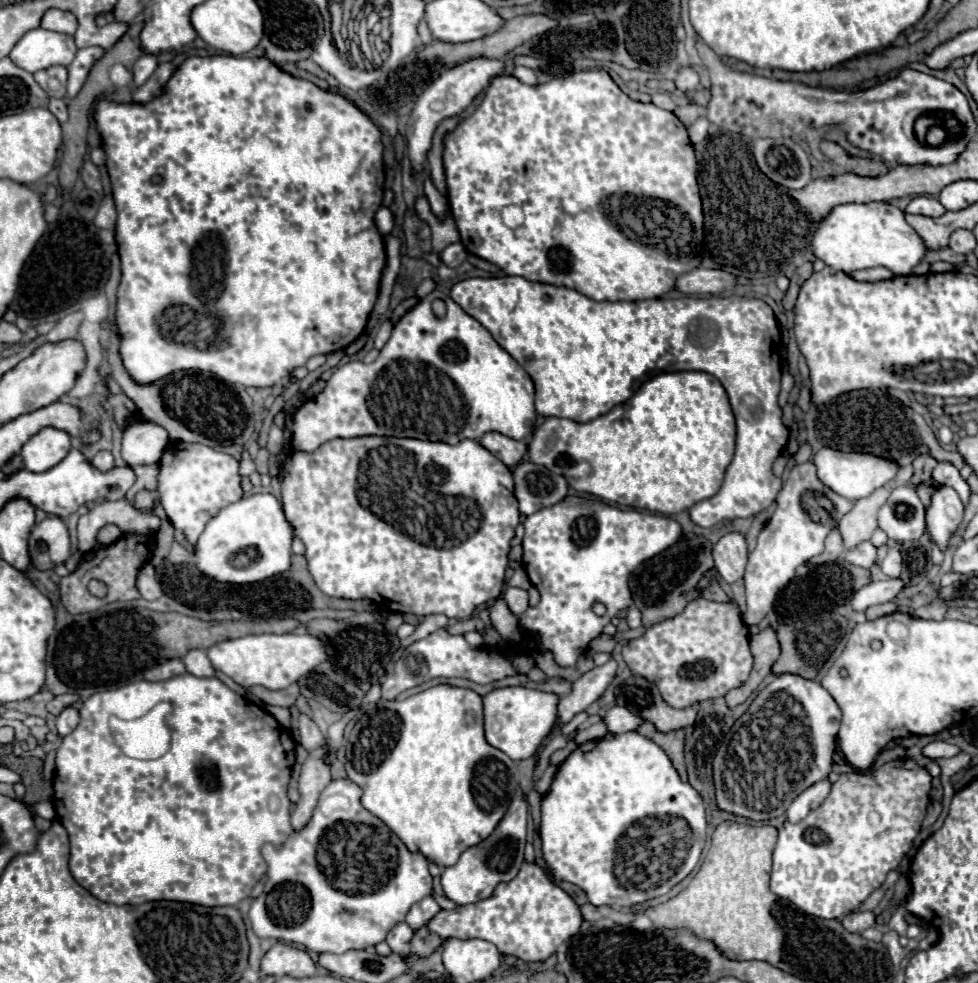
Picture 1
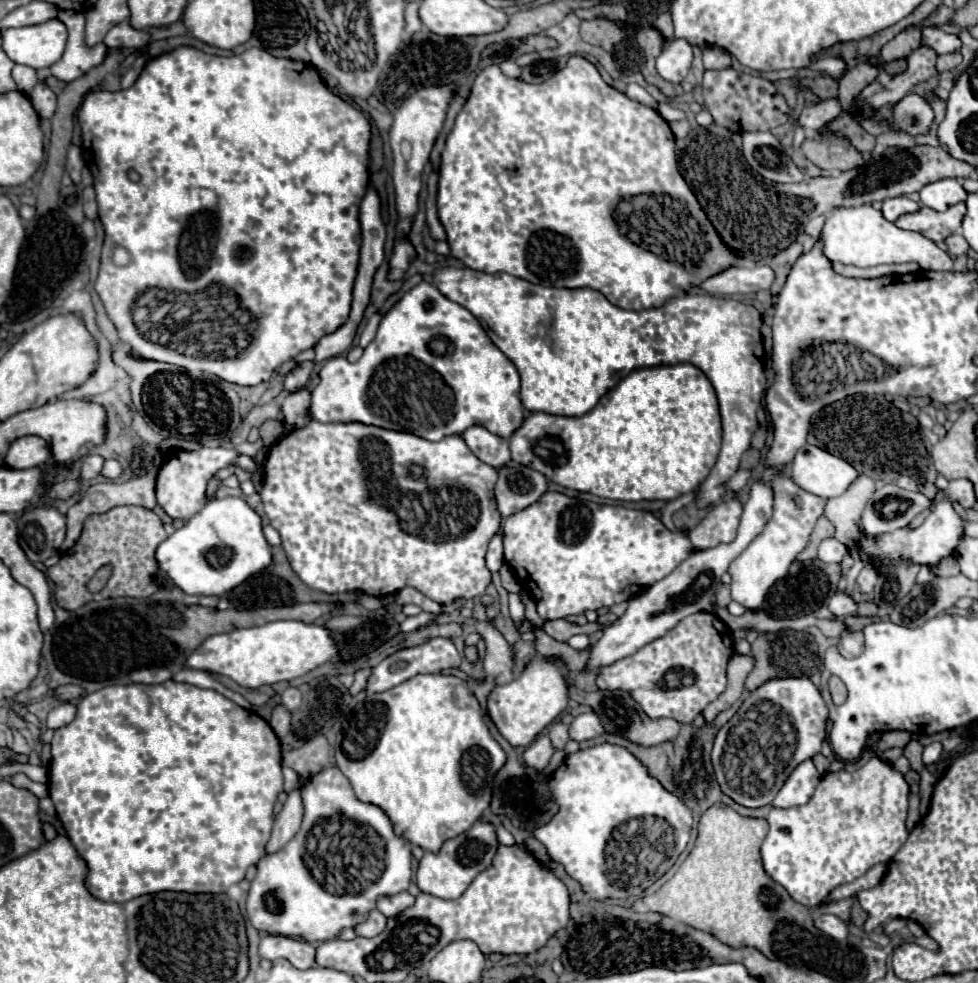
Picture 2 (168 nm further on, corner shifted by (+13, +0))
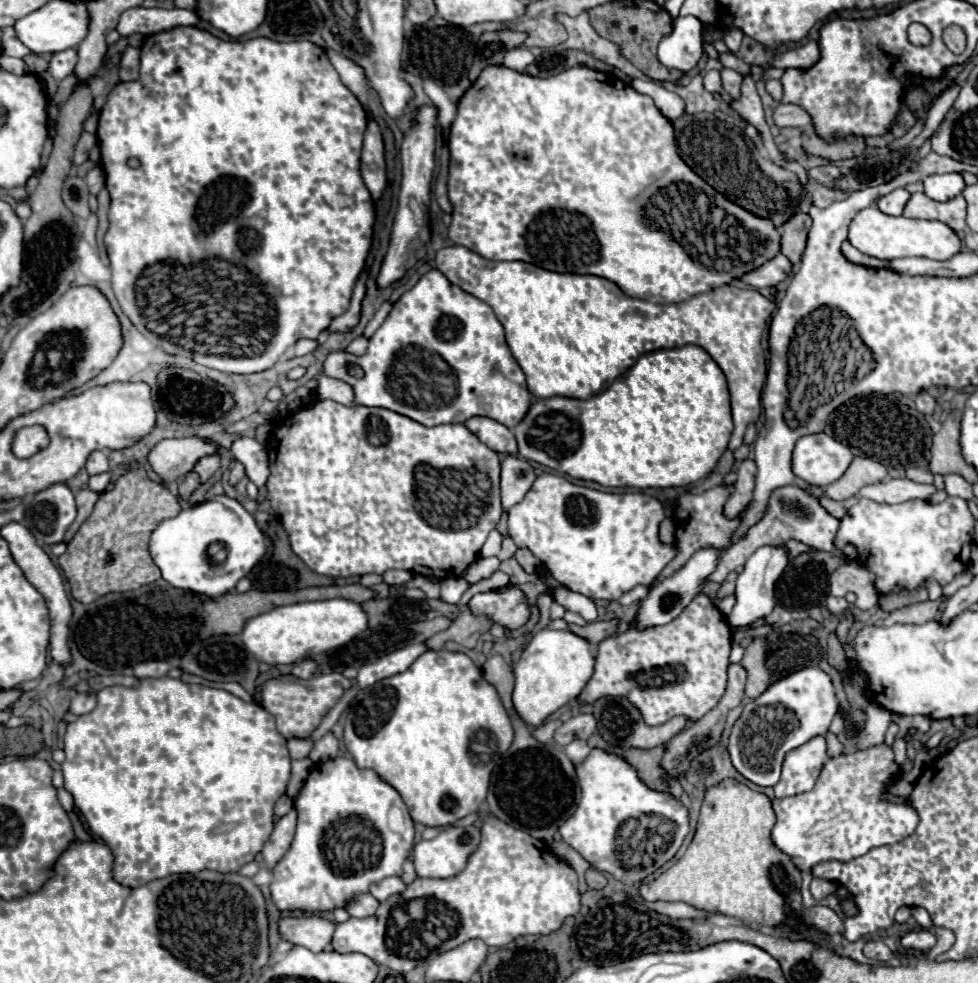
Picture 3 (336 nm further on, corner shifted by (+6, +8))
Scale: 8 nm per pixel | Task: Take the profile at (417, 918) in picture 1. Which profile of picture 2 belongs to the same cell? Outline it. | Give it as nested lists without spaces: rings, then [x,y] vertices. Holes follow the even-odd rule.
[[[399,892],[395,896],[383,896],[379,898],[377,910],[383,912],[387,918],[393,918],[397,914],[401,914],[405,908],[409,908],[415,902],[415,898],[409,892]]]

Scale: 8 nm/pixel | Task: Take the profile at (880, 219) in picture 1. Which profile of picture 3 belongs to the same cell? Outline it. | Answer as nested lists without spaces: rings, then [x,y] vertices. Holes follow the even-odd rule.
[[[876,204],[858,212],[848,226],[848,242],[860,252],[880,258],[894,260],[904,256],[924,256],[930,260],[950,260],[962,248],[960,238],[942,222],[936,220],[910,220],[904,216],[888,216],[880,212]]]

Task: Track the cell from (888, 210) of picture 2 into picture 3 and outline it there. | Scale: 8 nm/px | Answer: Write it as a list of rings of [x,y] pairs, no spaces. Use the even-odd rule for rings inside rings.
[[[896,188],[896,190],[892,190],[890,194],[882,196],[876,204],[878,204],[878,208],[880,208],[884,214],[900,216],[908,200],[910,200],[910,192],[908,192],[906,188]]]

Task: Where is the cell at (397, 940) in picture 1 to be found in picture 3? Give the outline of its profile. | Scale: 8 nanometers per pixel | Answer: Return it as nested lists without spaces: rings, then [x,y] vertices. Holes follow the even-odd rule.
[[[366,894],[366,896],[358,896],[358,900],[354,904],[350,904],[350,908],[346,908],[346,910],[354,918],[370,918],[376,914],[378,906],[380,906],[380,902],[372,894]]]

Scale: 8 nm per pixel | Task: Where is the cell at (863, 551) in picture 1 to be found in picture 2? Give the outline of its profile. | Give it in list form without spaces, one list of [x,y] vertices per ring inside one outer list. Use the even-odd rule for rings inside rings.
[[[831,536],[831,538],[821,540],[817,558],[819,558],[819,560],[823,560],[823,562],[841,562],[845,554],[847,554],[845,544],[841,544],[839,540],[835,540],[835,538]]]

